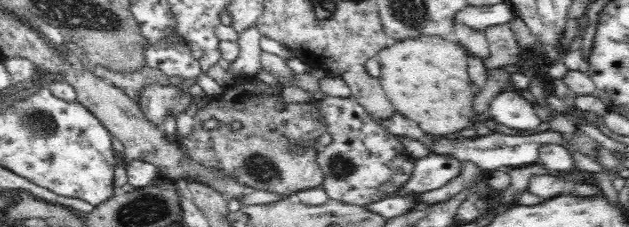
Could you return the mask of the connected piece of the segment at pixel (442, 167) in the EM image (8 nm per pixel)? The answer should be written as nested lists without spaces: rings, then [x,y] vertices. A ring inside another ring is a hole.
[[[430,153],[416,159],[413,176],[405,186],[399,188],[401,195],[425,193],[440,189],[453,180],[462,169],[462,163],[450,156]]]

